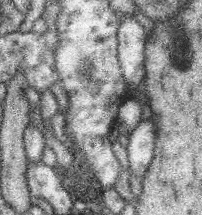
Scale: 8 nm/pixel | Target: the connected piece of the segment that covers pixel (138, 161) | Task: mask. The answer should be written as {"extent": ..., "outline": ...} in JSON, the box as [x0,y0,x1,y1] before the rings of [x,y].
{"extent":[127,119,154,177],"outline":[[[152,119],[140,121],[129,134],[127,156],[129,157],[130,169],[136,177],[143,177],[150,161],[154,159],[154,123]]]}

